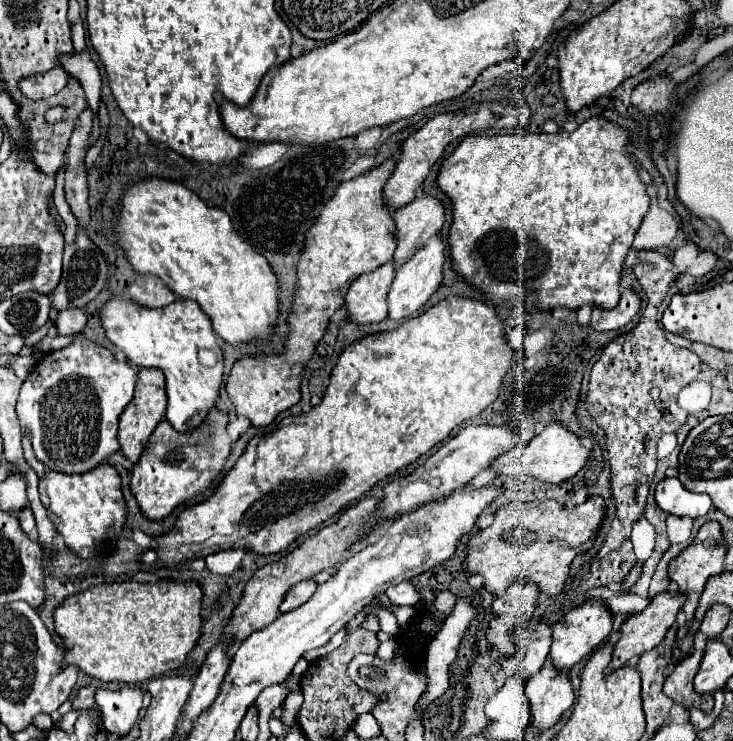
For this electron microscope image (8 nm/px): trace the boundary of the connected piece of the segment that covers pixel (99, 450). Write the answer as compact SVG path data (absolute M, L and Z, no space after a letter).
M78 334L76 342L44 354L20 388L16 414L22 430L30 430L36 458L62 474L84 474L108 462L120 450L118 418L130 404L136 372L110 350Z

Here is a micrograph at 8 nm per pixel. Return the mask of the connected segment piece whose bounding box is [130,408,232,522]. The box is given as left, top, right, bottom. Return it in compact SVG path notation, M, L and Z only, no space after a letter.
M214 408L208 420L190 434L176 432L166 420L156 426L140 460L132 468L130 480L130 490L146 518L154 522L168 518L182 502L202 494L218 478L232 448L232 442L226 434L226 424L228 416Z

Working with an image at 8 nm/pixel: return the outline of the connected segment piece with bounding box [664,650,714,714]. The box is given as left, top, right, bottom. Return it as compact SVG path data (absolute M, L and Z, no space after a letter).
M696 650L692 654L688 654L684 660L680 660L664 682L664 694L668 698L672 698L676 704L682 704L684 708L698 706L700 710L704 710L708 714L714 704L712 696L710 694L698 696L692 686L692 680L700 668L700 660L702 660L702 652L696 652Z

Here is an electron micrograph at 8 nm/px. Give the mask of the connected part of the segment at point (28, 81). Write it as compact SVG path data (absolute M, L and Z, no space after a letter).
M52 68L44 74L34 74L34 76L26 76L18 82L20 92L30 98L30 100L40 100L46 96L52 96L54 92L58 92L62 86L66 86L68 82L68 74L62 68Z

